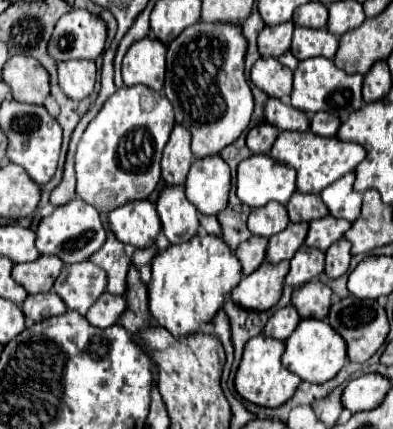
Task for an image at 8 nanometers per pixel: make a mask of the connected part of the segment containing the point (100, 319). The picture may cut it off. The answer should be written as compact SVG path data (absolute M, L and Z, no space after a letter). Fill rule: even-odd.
M108 291L102 293L102 297L90 307L86 313L86 319L100 329L106 329L108 325L114 325L122 313L126 311L126 297L124 295L110 295Z

